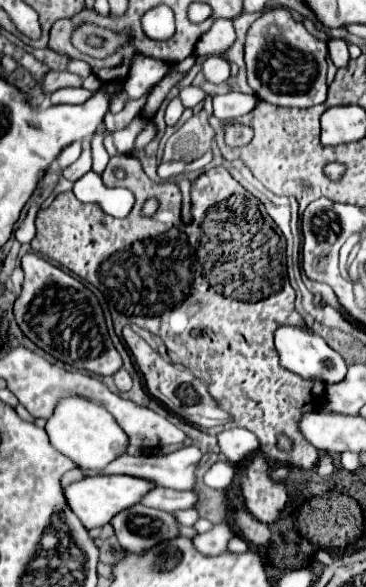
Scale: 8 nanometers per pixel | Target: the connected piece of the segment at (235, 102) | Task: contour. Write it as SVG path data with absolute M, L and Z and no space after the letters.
M226 93L226 95L214 95L214 115L220 121L234 121L240 115L246 115L254 109L256 99L254 95L244 95L244 93Z

